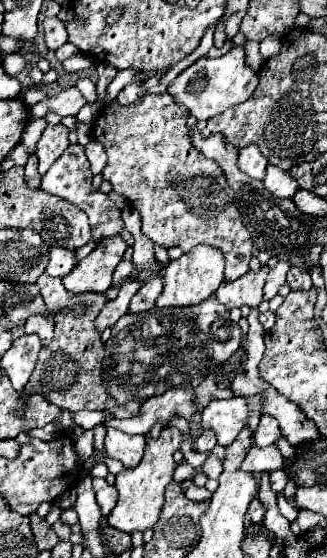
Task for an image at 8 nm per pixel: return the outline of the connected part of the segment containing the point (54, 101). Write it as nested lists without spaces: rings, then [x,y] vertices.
[[[70,87],[66,91],[60,91],[56,95],[50,95],[44,101],[28,107],[28,115],[32,119],[40,119],[48,111],[54,111],[54,113],[58,113],[62,117],[64,115],[76,115],[84,105],[86,105],[86,99],[82,97],[82,93],[76,87]]]

